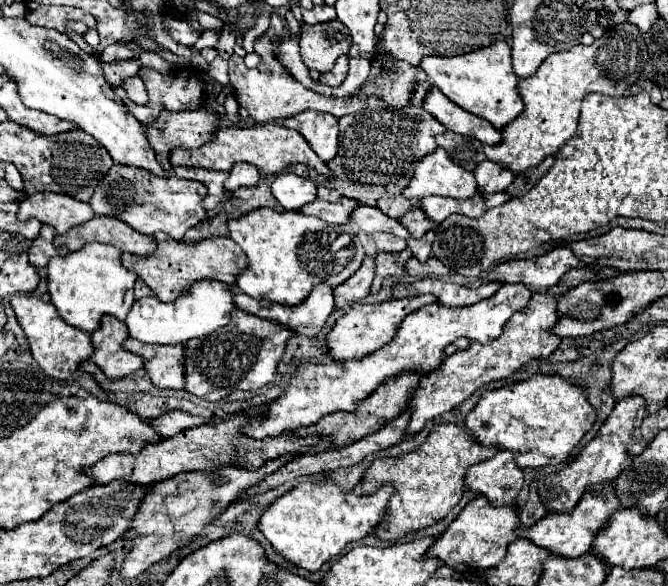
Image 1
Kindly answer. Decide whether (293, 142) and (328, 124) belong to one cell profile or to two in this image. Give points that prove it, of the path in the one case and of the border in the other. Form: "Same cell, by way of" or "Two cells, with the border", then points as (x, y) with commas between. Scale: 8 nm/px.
Two cells, with the border (282, 122), (284, 127), (301, 133), (310, 144), (310, 147), (316, 152), (316, 155), (324, 163), (327, 163)

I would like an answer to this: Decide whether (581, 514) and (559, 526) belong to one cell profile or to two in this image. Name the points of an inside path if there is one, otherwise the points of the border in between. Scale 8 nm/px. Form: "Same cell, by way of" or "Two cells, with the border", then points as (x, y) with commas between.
Same cell, by way of (566, 524)

